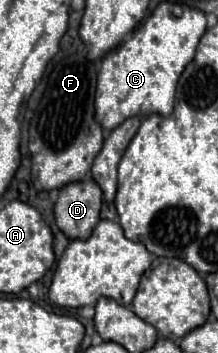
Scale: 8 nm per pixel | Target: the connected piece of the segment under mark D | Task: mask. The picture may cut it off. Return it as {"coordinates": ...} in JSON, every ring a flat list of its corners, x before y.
{"coordinates":[[89,181,69,183,59,191,55,203,55,223,67,239,87,239,99,223,103,193,99,185]]}

